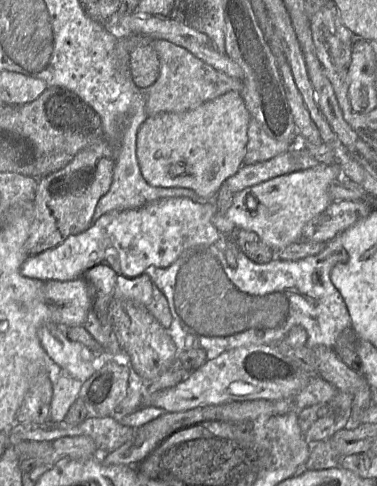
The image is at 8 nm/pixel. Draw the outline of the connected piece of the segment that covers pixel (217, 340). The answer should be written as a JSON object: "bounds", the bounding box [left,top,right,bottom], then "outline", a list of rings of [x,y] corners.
{"bounds":[146,236,352,360],"outline":[[[339,236],[326,242],[320,253],[296,261],[274,258],[268,263],[257,264],[240,250],[235,266],[228,263],[217,244],[197,245],[184,250],[170,266],[150,266],[146,273],[167,298],[173,318],[179,321],[187,333],[198,338],[210,360],[238,347],[273,345],[284,340],[295,326],[306,330],[306,346],[334,347],[340,334],[352,327],[352,321],[343,297],[331,281],[330,273],[335,265],[345,263],[348,257]]]}

